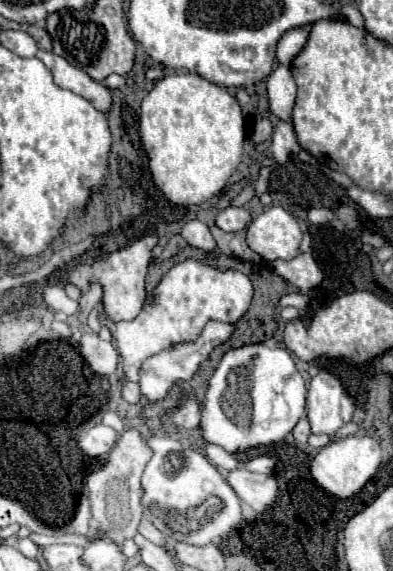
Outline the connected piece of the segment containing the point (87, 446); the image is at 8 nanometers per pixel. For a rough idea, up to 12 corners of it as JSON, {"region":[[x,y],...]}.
{"region":[[96,424],[78,436],[88,458],[100,458],[116,444],[116,432]]}

